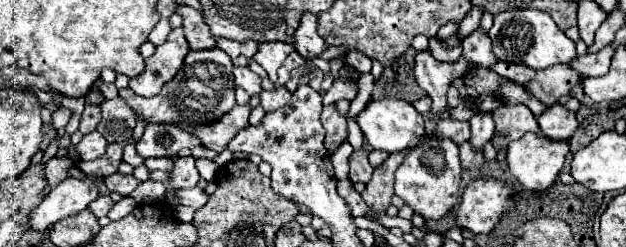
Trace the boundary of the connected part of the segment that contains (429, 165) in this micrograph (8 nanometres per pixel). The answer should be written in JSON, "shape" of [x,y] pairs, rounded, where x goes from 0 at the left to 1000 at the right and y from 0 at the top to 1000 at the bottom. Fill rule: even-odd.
{"shape":[[[681,559],[671,591],[658,599],[649,623],[645,656],[636,672],[629,704],[629,777],[639,794],[661,858],[687,883],[706,883],[725,826],[732,826],[735,777],[735,648],[732,648],[732,591],[712,559]]]}

